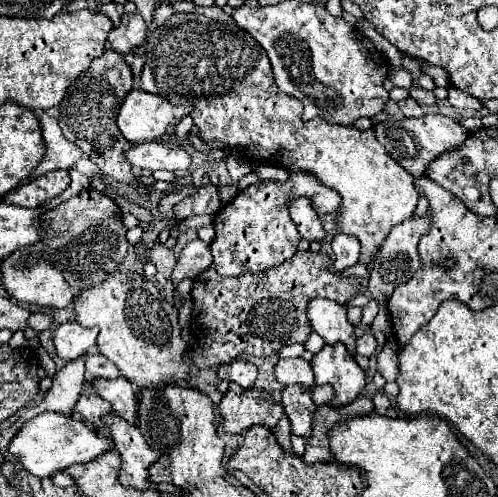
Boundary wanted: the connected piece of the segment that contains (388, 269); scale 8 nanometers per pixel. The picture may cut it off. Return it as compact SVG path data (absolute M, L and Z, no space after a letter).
M429 212L425 216L419 216L419 218L409 218L401 224L397 224L391 234L387 236L387 240L383 242L383 248L381 248L381 254L379 258L373 262L371 266L371 276L369 276L369 292L371 292L371 298L379 302L379 306L385 306L389 296L393 294L393 290L407 282L419 268L421 268L421 262L419 262L419 254L417 254L417 242L421 240L421 236L431 228L429 224Z

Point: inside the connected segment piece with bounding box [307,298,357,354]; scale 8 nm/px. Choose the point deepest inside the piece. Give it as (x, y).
(328, 319)

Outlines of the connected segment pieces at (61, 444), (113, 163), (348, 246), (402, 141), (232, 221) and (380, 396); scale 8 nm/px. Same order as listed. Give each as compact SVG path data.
M45 412L29 420L9 444L9 452L21 460L23 468L39 478L53 476L55 472L65 470L77 462L89 462L111 448L113 448L113 442L107 436L101 436L91 424L83 420L65 418L55 412Z
M105 50L103 56L91 62L91 68L85 70L65 92L63 102L59 104L61 114L59 114L59 126L71 142L75 142L89 158L99 166L99 170L117 180L125 182L129 186L141 188L143 184L135 174L131 172L131 164L125 160L125 152L133 148L129 140L123 138L123 134L117 128L117 114L119 108L127 96L127 92L133 88L133 74L123 56L119 56L113 50Z
M337 232L331 246L333 246L333 254L335 254L335 262L333 262L335 272L341 272L341 270L357 264L357 260L359 260L359 240L355 236Z
M421 116L421 118L403 118L403 120L389 120L375 126L377 140L387 148L389 156L397 160L411 176L425 176L429 164L441 156L441 152L451 152L465 144L465 128L459 122L447 116Z
M289 172L285 182L261 180L251 184L213 218L217 236L211 242L211 252L217 272L223 276L241 276L247 272L255 274L291 258L297 252L299 232L289 216L287 206L297 196L309 196L319 216L335 214L341 204L341 196L337 196L337 192L331 188L325 188L325 184L321 184L311 172Z
M377 392L373 396L373 404L375 404L375 412L381 416L397 416L397 410L391 406L389 398L383 392Z

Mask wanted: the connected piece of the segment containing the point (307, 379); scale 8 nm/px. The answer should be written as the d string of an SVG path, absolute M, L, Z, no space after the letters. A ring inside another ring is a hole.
M281 358L275 366L275 376L281 384L305 384L313 388L315 378L313 378L313 368L307 360L303 358Z

